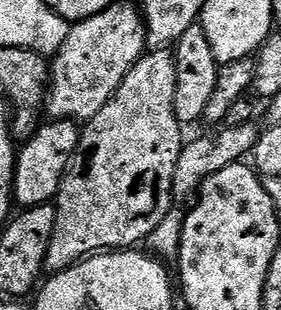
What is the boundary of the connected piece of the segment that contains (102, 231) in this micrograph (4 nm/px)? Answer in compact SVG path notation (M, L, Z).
M168 50L149 51L147 54L141 56L139 62L128 71L126 78L118 86L116 93L110 98L110 102L106 102L106 106L102 106L102 110L98 110L98 114L94 114L94 118L83 125L76 153L72 156L72 161L69 162L68 169L64 172L60 189L54 201L56 206L56 221L54 222L54 234L48 239L48 249L46 250L46 258L44 259L45 273L55 274L64 272L68 268L73 268L81 260L87 260L90 256L103 254L109 250L135 249L137 246L143 245L147 241L148 235L154 230L154 226L158 226L158 222L162 222L162 218L166 218L173 211L172 199L174 199L174 193L172 190L172 179L174 178L174 170L178 166L180 152L184 149L186 143L186 136L180 133L183 132L182 125L174 114L175 89L175 55Z

